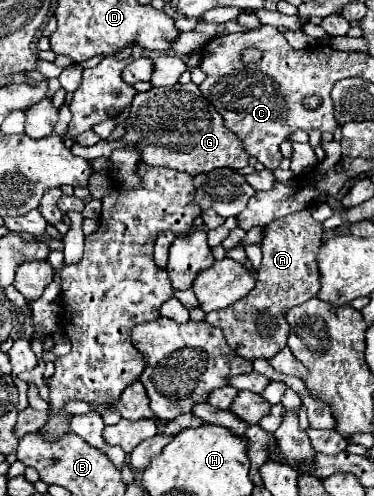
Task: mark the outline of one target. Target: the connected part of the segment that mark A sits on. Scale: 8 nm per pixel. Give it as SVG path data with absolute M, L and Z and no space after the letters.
M310 207L282 219L272 221L264 227L262 239L262 265L258 269L256 285L248 297L236 301L228 309L218 309L206 313L206 321L214 327L220 327L226 343L244 359L272 359L284 345L290 333L286 323L286 311L302 305L304 301L316 297L320 289L318 281L318 265L316 255L322 245L322 223L314 221L310 215Z

